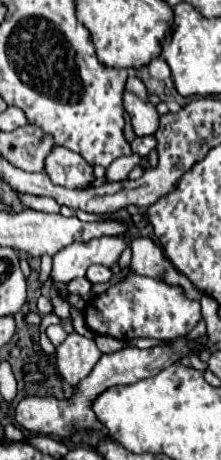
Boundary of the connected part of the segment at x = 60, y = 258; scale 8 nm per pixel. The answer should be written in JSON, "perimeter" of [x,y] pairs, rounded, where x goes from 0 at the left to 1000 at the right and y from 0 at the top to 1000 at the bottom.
{"perimeter":[[[462,513],[407,526],[335,526],[244,557],[235,604],[299,617],[353,600],[380,600],[416,574],[507,583],[516,570],[543,565],[543,552],[570,543],[570,535],[579,522],[561,513]]]}

